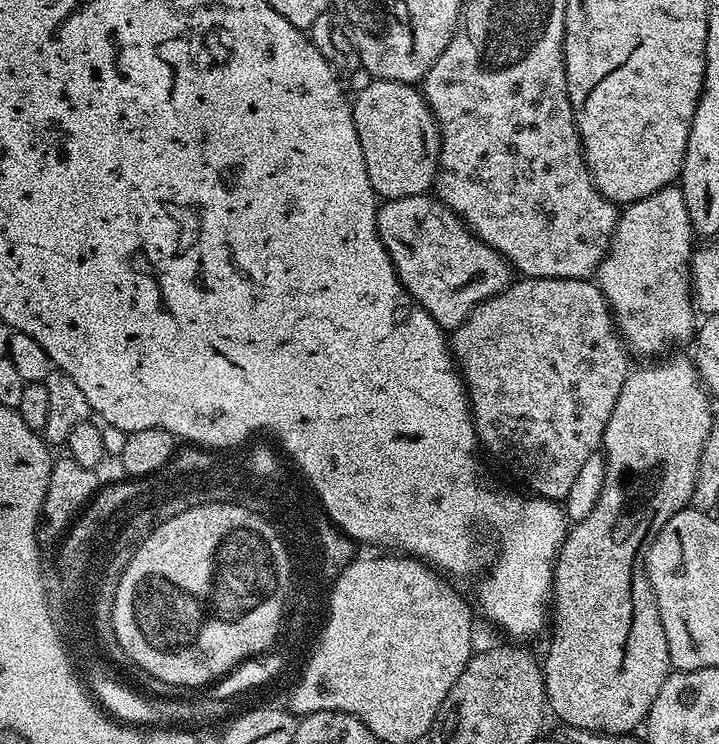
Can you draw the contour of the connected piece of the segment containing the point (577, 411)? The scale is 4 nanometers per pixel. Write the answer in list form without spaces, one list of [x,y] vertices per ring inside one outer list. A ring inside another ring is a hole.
[[[516,278],[508,287],[483,300],[474,311],[465,318],[464,323],[456,327],[450,336],[452,355],[464,378],[464,387],[468,390],[468,407],[472,410],[472,421],[476,427],[476,438],[481,449],[484,448],[492,456],[497,456],[504,464],[512,467],[512,472],[520,480],[525,480],[532,487],[535,495],[545,499],[564,502],[572,492],[576,479],[584,472],[588,459],[597,455],[604,443],[606,422],[610,422],[610,414],[614,410],[614,402],[618,402],[618,394],[626,382],[630,371],[628,364],[629,349],[616,330],[616,321],[608,311],[608,303],[602,294],[599,283],[591,279],[575,280],[574,278]]]

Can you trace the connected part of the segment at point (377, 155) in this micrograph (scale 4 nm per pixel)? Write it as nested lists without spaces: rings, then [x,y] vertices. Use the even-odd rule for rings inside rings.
[[[375,78],[351,101],[354,130],[358,130],[358,142],[362,142],[362,158],[366,158],[366,174],[370,174],[370,186],[377,197],[384,200],[423,196],[437,183],[440,170],[440,145],[442,133],[435,114],[424,101],[419,87]]]

